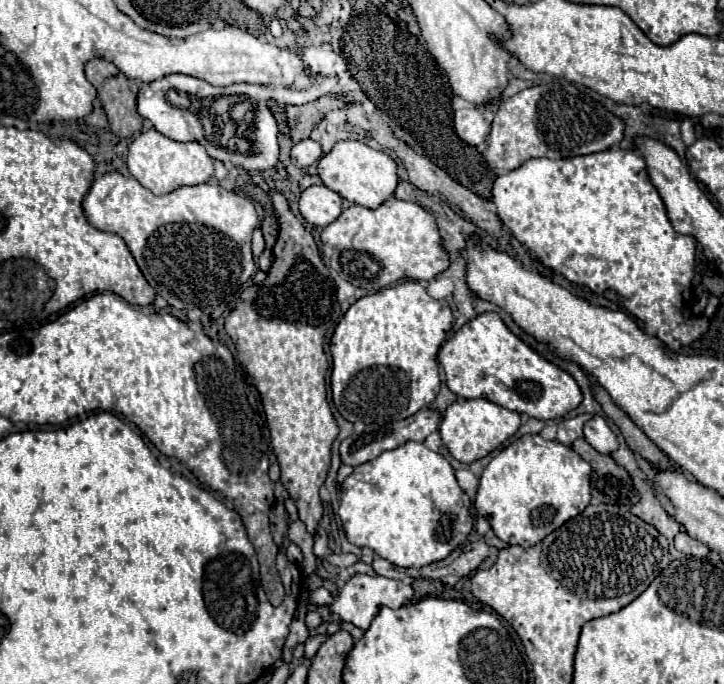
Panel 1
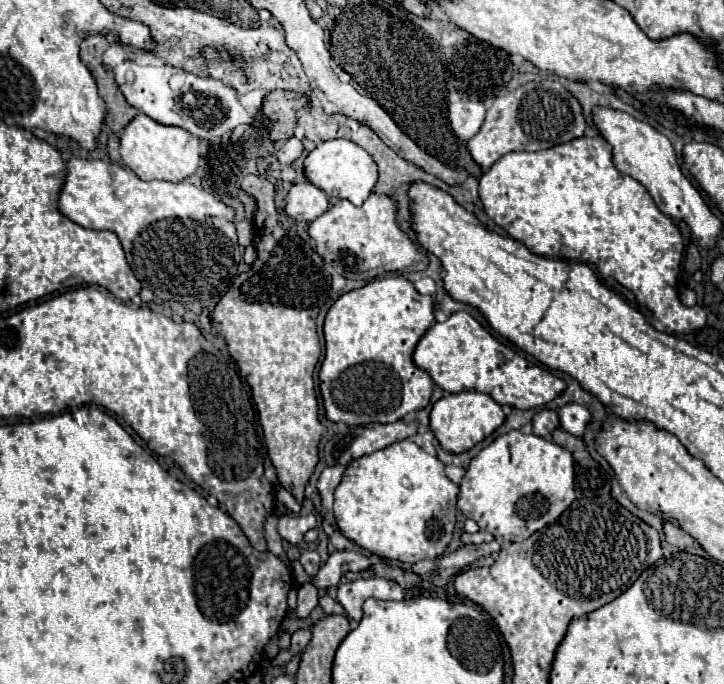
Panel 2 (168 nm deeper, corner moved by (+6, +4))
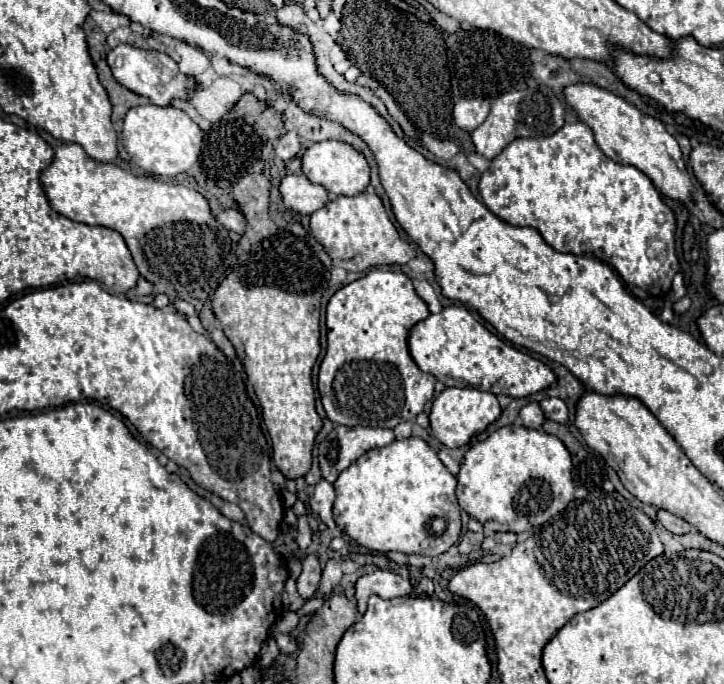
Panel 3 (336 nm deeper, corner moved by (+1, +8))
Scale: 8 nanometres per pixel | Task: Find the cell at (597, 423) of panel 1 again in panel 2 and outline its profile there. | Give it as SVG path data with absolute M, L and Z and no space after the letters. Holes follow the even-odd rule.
M567 404L559 408L559 420L561 420L563 430L581 438L587 426L591 424L591 412L581 404Z

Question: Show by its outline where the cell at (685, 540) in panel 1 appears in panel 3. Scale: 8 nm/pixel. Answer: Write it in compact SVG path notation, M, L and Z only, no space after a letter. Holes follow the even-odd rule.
M658 510L658 520L662 522L662 526L666 530L670 530L672 534L688 534L692 530L692 526L686 520L680 520L678 516L674 516L668 510Z

